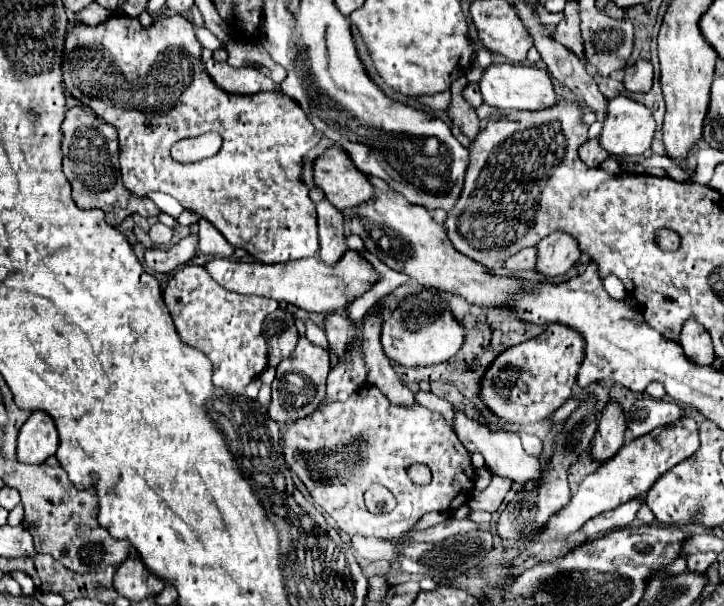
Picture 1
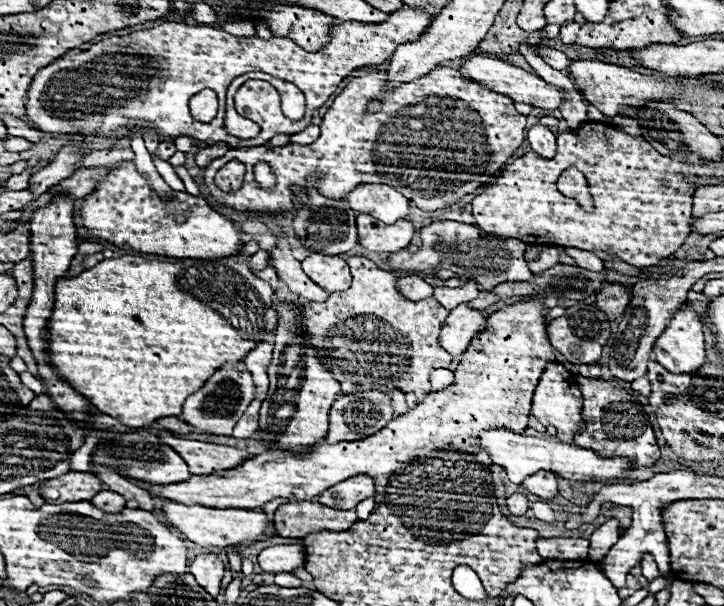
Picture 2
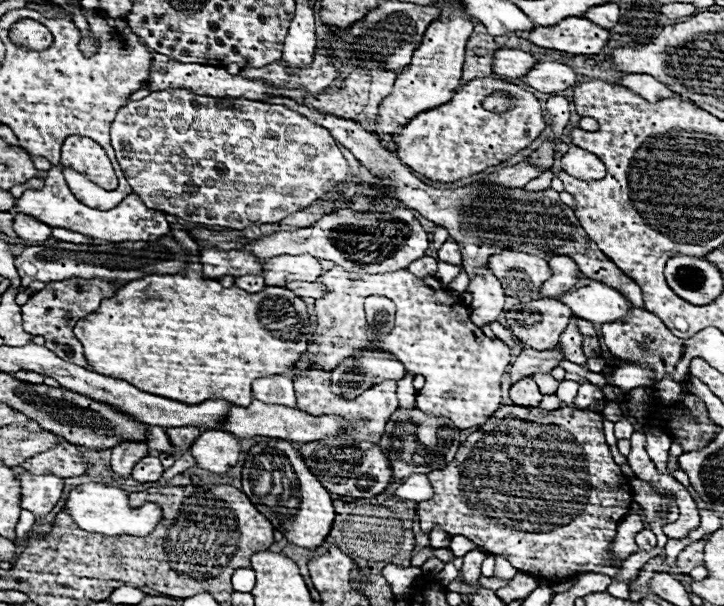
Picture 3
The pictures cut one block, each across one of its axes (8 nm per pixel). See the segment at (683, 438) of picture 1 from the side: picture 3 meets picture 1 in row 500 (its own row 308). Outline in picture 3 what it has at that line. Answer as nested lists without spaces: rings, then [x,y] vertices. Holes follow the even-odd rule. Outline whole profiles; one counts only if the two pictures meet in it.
[[[592,282],[590,286],[566,292],[556,300],[566,304],[574,316],[592,324],[606,324],[610,320],[618,320],[626,316],[626,308],[630,308],[630,302],[620,296],[620,292],[602,282]]]

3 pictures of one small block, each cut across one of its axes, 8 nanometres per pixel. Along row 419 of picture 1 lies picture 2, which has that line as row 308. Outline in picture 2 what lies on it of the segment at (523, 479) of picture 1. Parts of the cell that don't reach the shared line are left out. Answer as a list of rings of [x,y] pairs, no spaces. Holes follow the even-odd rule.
[[[460,304],[450,310],[448,318],[442,324],[438,344],[452,356],[458,358],[474,338],[474,332],[486,324],[486,314],[482,310],[468,308],[468,304]]]

